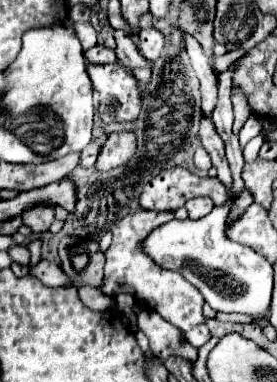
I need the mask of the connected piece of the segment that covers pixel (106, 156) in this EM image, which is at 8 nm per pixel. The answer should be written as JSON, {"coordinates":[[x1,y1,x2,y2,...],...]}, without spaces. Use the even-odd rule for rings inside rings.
{"coordinates":[[131,131,109,133,95,167,99,171,111,171,119,165,124,165,135,154,135,147,137,147,135,133,131,133]]}

